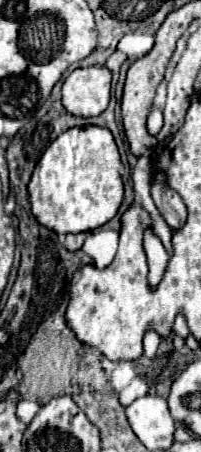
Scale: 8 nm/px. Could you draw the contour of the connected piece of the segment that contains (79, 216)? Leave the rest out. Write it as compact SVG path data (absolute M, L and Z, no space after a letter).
M71 127L61 133L39 159L31 183L31 211L55 233L83 233L105 225L123 201L121 159L113 135L105 127Z

